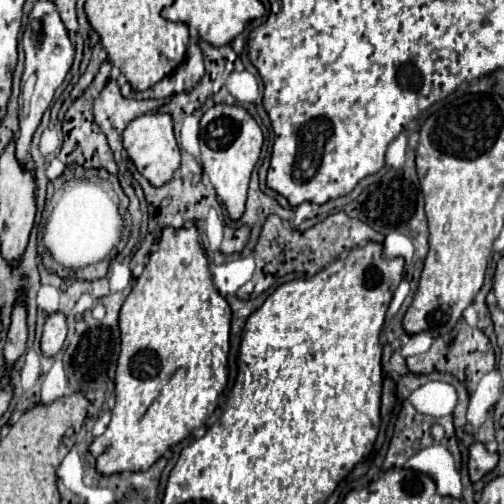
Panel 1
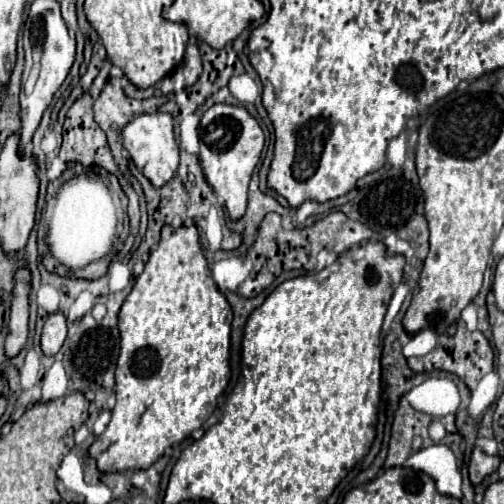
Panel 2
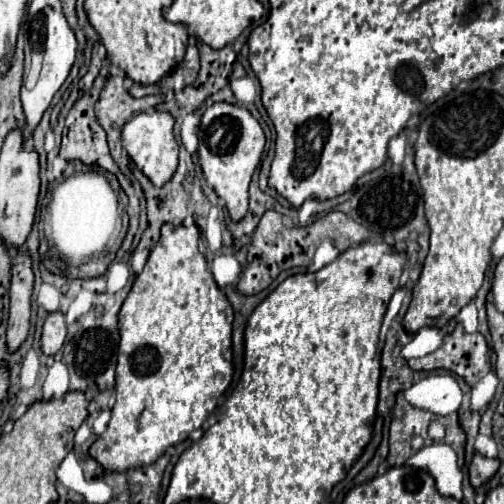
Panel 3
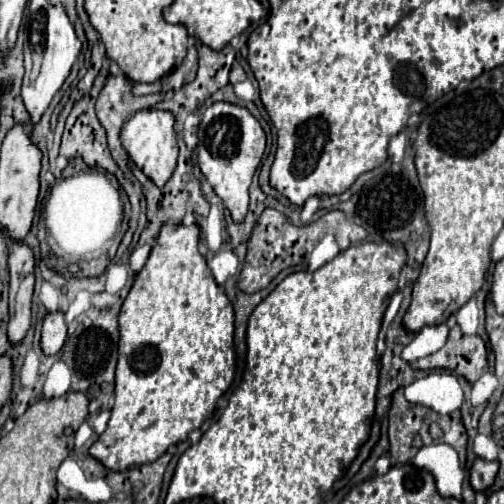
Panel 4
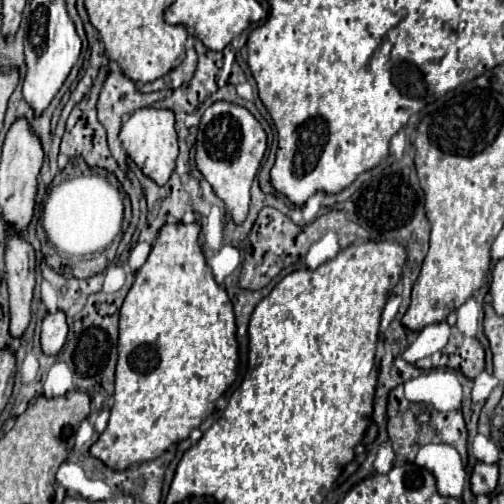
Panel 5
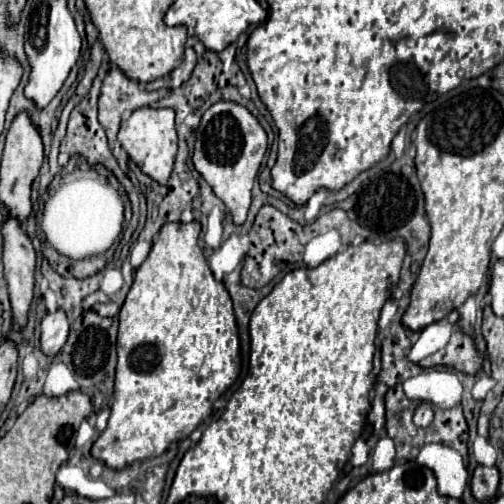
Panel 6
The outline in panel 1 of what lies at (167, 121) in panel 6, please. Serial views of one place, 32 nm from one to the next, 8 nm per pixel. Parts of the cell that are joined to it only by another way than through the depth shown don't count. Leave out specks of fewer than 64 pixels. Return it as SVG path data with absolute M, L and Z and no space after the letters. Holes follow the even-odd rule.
M154 112L154 114L138 116L136 120L132 120L128 124L122 138L124 138L124 148L126 148L128 156L132 158L134 166L138 168L138 172L144 178L148 178L148 182L152 186L166 184L174 176L174 172L178 170L178 166L180 166L180 148L176 144L174 132L172 132L172 116L170 114Z

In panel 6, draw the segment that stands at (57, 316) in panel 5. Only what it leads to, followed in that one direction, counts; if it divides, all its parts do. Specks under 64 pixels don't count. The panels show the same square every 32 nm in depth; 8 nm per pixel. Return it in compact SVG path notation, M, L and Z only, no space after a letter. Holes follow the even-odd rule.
M56 310L52 314L46 314L42 324L42 352L48 354L48 356L56 356L60 352L60 348L66 344L66 338L68 338L68 318L66 318L66 312L64 310Z

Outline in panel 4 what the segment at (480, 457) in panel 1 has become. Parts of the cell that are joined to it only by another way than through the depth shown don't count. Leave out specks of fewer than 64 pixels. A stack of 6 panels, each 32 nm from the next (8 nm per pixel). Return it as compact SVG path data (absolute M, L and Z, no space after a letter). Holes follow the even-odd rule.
M476 458L470 470L470 484L474 492L488 490L496 480L496 472L498 472L498 462L486 462L486 460Z

